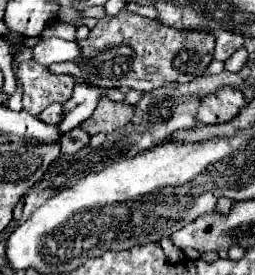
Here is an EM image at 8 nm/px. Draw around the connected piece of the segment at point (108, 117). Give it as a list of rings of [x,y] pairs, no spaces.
[[[102,98],[98,102],[94,114],[88,120],[84,120],[80,124],[80,128],[84,132],[88,132],[90,136],[92,134],[98,134],[98,132],[110,134],[110,132],[126,126],[132,120],[132,114],[134,114],[134,106],[132,104],[112,102],[108,98]]]

